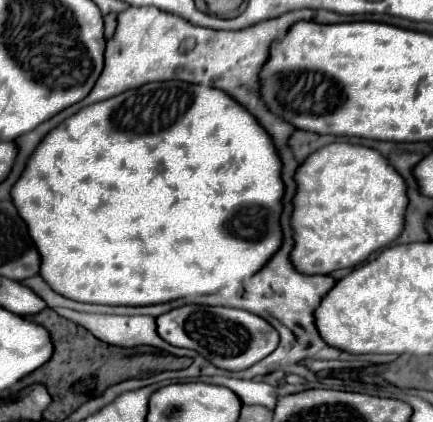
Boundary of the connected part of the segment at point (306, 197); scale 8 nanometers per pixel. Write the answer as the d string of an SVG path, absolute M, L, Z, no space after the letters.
M329 143L323 149L311 153L299 165L299 169L295 169L295 183L297 191L291 213L295 245L289 257L299 273L327 275L335 269L353 267L365 261L373 251L393 243L403 229L403 215L407 207L405 181L375 149L351 143Z

